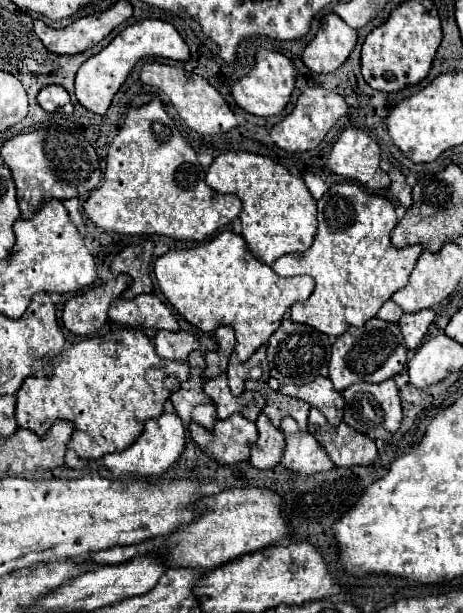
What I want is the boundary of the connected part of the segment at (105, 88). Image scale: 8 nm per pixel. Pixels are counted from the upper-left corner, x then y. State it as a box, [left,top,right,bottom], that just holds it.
[76,19,190,115]

